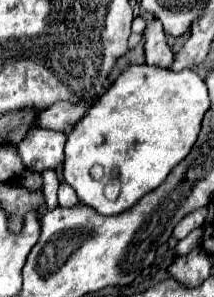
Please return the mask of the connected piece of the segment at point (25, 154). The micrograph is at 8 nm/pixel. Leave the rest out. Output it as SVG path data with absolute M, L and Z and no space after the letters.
M33 129L17 145L17 153L25 163L25 169L41 173L45 169L57 169L63 163L65 141L65 133L57 133L51 129Z

